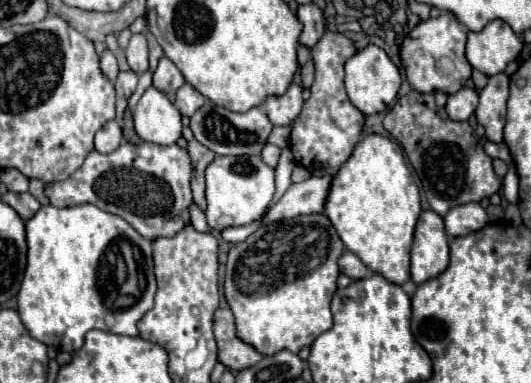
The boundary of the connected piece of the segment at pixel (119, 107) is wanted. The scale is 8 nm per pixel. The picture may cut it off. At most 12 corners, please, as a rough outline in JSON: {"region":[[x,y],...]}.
{"region":[[132,70],[118,74],[116,120],[122,120],[138,76]]}

